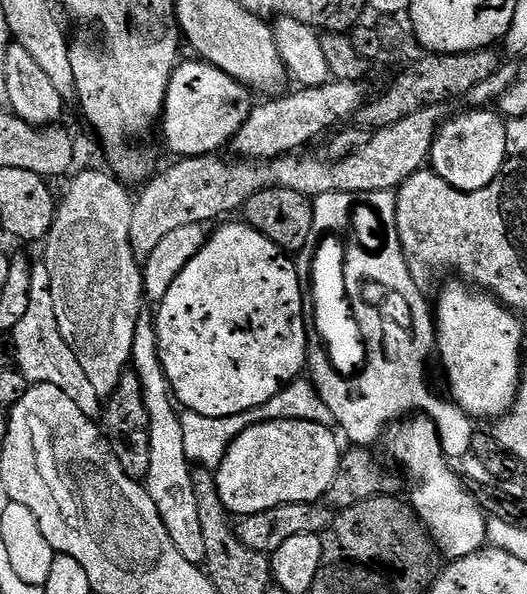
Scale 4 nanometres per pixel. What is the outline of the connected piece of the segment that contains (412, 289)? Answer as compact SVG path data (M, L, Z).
M404 285L404 293L408 293L408 299L402 303L406 315L401 316L399 320L402 325L410 323L410 327L403 327L408 333L376 333L376 327L380 325L378 314L381 310L361 299L351 302L352 314L356 317L361 335L367 342L368 361L360 373L360 382L351 386L341 381L328 369L320 351L309 352L306 369L307 372L308 369L312 372L310 380L315 385L322 403L330 407L333 422L337 426L340 424L339 432L344 432L352 440L353 446L373 446L372 443L382 437L393 423L409 415L423 415L434 423L445 457L467 458L472 451L473 418L463 413L455 401L443 401L428 387L428 352L437 348L438 338L433 310L416 313L416 309L409 309L412 306L412 293L416 293L418 288L419 285Z

